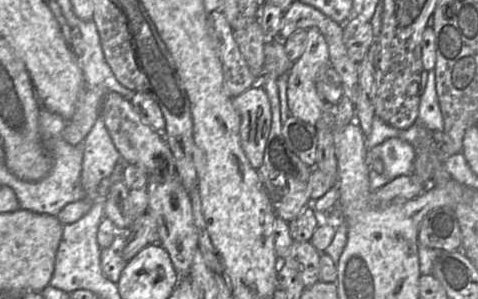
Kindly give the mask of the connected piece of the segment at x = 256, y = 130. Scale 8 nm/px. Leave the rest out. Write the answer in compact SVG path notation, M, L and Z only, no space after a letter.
M254 84L245 92L233 97L232 104L241 119L242 150L251 166L258 169L263 162L272 119L269 98L261 85Z

